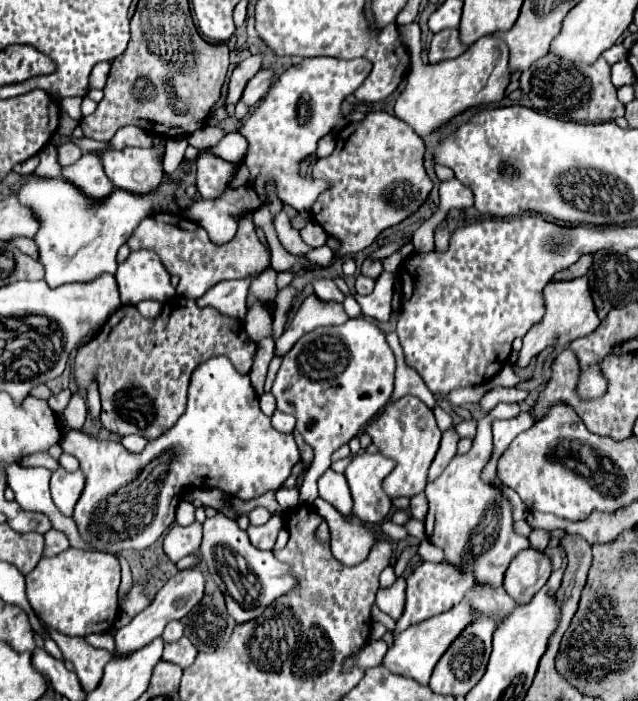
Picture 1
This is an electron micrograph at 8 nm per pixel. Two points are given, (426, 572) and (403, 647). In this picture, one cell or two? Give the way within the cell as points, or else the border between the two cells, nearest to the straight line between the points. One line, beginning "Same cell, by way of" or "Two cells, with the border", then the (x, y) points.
Two cells, with the border (396, 634), (403, 632), (414, 624), (422, 623), (432, 616), (447, 612), (454, 606), (464, 602)

